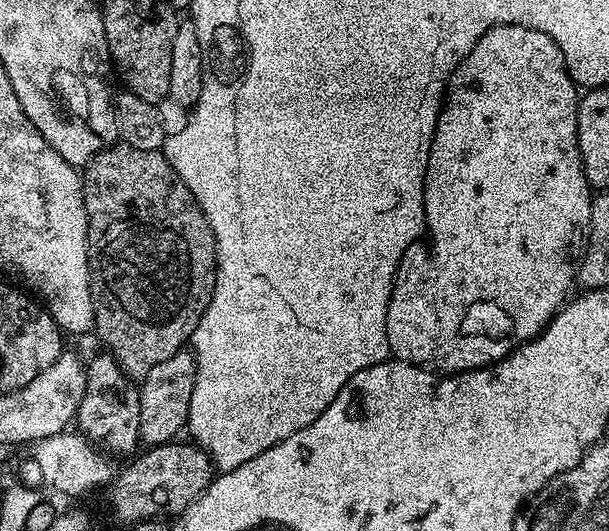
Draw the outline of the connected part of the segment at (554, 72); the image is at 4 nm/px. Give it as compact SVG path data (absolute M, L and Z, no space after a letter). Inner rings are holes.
M507 24L491 28L449 75L447 93L443 99L441 115L437 117L437 131L429 149L425 169L425 229L427 239L429 238L429 254L421 244L407 248L397 269L398 281L393 283L394 291L387 304L387 340L389 353L394 359L432 368L446 376L492 366L494 362L503 361L524 342L537 337L557 314L559 304L570 297L569 289L574 289L577 267L585 253L585 241L589 238L593 203L593 194L583 172L577 143L578 101L579 87L565 68L559 44L555 44L555 40L547 36L547 32L539 32L526 26Z

